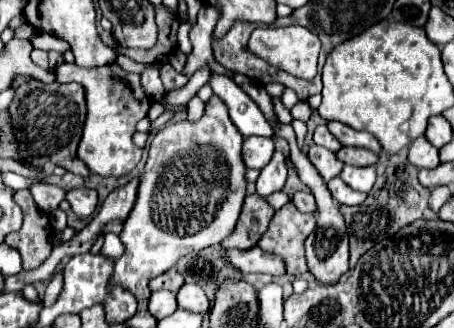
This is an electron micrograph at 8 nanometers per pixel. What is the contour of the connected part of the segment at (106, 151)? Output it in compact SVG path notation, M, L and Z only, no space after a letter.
M64 62L54 70L54 74L56 74L56 82L78 82L84 86L86 92L88 112L86 112L82 138L78 144L78 158L88 166L90 172L100 176L118 178L128 174L140 162L142 156L142 150L132 142L134 126L140 118L146 118L152 106L152 98L148 100L144 90L142 96L136 94L136 90L132 90L130 82L126 80L126 72L116 62L100 66L96 70L84 70L76 64Z

